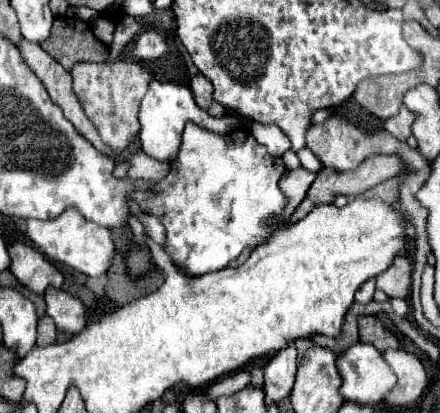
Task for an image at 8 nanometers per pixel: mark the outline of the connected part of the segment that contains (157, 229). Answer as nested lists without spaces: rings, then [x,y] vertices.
[[[145,217],[145,219],[141,219],[141,223],[145,223],[145,229],[149,231],[149,235],[153,237],[155,243],[165,245],[165,229],[157,217]]]

